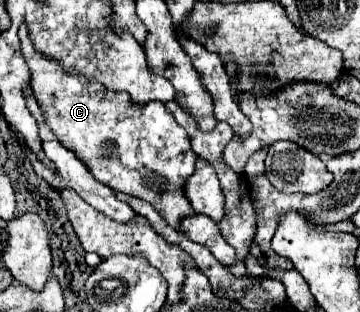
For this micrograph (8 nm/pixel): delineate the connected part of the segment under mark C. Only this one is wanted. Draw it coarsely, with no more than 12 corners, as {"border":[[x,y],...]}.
{"border":[[20,51],[46,123],[100,183],[178,229],[198,157],[160,101],[132,103]]}

